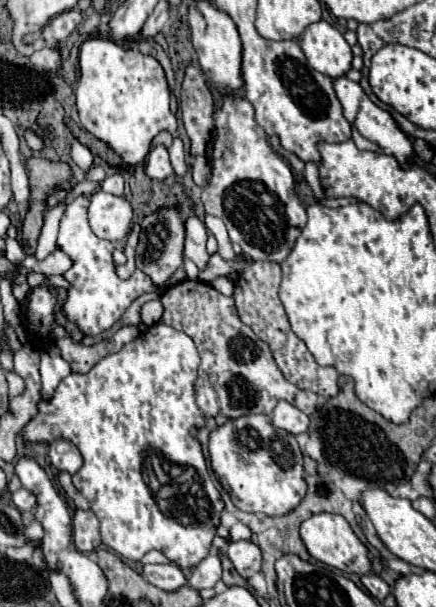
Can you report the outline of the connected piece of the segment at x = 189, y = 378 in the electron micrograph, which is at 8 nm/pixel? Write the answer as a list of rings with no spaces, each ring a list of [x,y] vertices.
[[[157,323],[141,333],[121,351],[101,359],[89,373],[65,377],[49,403],[39,403],[39,415],[23,429],[27,441],[69,439],[83,455],[83,467],[73,475],[73,485],[89,501],[101,521],[101,541],[127,561],[139,561],[147,551],[157,549],[181,569],[199,565],[209,553],[217,531],[213,515],[221,515],[225,503],[211,481],[201,443],[193,431],[205,427],[205,417],[195,403],[195,379],[199,353],[193,339]]]

